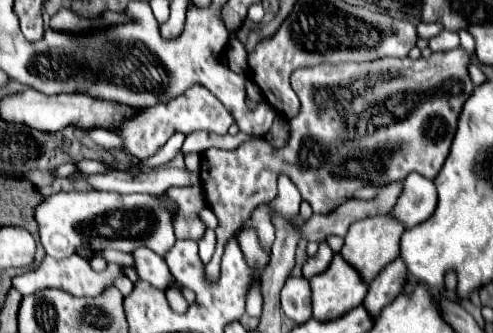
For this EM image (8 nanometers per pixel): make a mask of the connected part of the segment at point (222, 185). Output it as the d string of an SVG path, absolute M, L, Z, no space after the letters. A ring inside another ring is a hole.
M457 47L433 53L427 59L419 57L415 61L409 57L385 57L369 63L321 63L295 71L295 75L291 75L291 85L301 101L301 111L295 119L289 119L291 137L283 149L273 151L263 139L253 139L233 151L207 149L201 157L205 199L219 219L219 227L215 231L217 249L213 259L205 265L207 277L217 279L221 255L229 237L245 225L255 207L273 201L273 179L279 173L287 173L291 177L301 191L301 197L313 207L313 213L319 215L331 213L341 203L349 201L359 187L363 187L363 179L359 179L359 175L339 175L339 131L347 131L347 127L351 127L345 123L347 119L355 119L355 131L359 131L359 135L363 135L363 131L371 131L371 135L367 135L367 139L371 139L371 155L367 155L367 185L403 181L409 173L435 179L449 155L463 103L475 89L467 71L473 55L475 53L467 53L463 47ZM361 83L365 97L353 91L355 85L361 89ZM327 87L335 93L333 105L339 107L337 117L327 117ZM403 99L411 99L411 103L407 103L407 107L399 107ZM365 105L399 107L399 111L391 111L397 119L393 119L387 127L367 127L367 123L359 123L359 113L367 109Z

